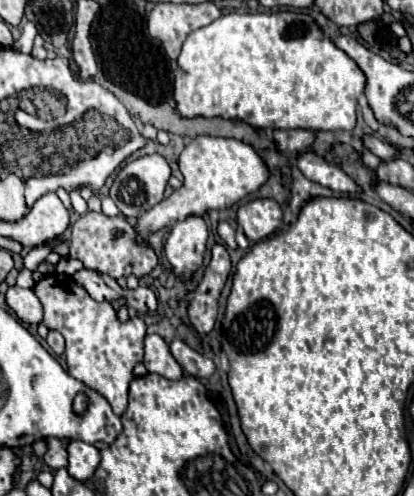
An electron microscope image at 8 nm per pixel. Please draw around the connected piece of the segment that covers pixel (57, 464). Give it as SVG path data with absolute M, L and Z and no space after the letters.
M46 438L46 454L44 454L44 462L52 468L52 470L58 470L58 468L64 468L68 464L68 452L64 448L64 442L60 438Z

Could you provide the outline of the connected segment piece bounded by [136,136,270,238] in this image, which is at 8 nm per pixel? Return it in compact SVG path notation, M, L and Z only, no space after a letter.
M198 136L184 148L178 164L184 176L184 184L176 188L160 204L156 204L152 210L148 210L146 214L138 218L138 224L136 224L138 238L148 238L150 232L170 226L172 222L178 222L186 218L188 214L204 214L208 210L226 210L238 204L244 196L260 190L270 178L270 170L266 162L258 156L258 152L252 146L234 138Z

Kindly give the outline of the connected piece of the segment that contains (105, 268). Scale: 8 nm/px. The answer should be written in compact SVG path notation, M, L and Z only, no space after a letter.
M86 212L72 224L70 238L70 258L76 258L84 264L84 268L108 274L112 278L142 278L150 274L158 266L158 256L154 254L148 242L138 242L134 226L126 222L126 218L116 216L108 218L102 212Z

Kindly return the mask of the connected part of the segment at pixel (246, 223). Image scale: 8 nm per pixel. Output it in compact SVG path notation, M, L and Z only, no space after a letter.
M256 198L240 206L238 224L244 228L244 234L250 242L264 240L282 228L282 208L276 200Z

